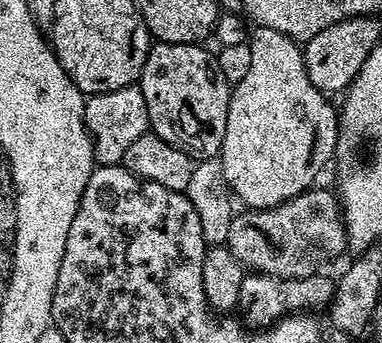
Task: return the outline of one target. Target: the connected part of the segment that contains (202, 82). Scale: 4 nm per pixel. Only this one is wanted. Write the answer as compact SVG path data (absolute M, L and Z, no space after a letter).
M154 42L139 80L152 134L163 137L175 149L183 149L195 161L220 156L231 94L231 84L223 77L214 52L203 48L195 43Z

